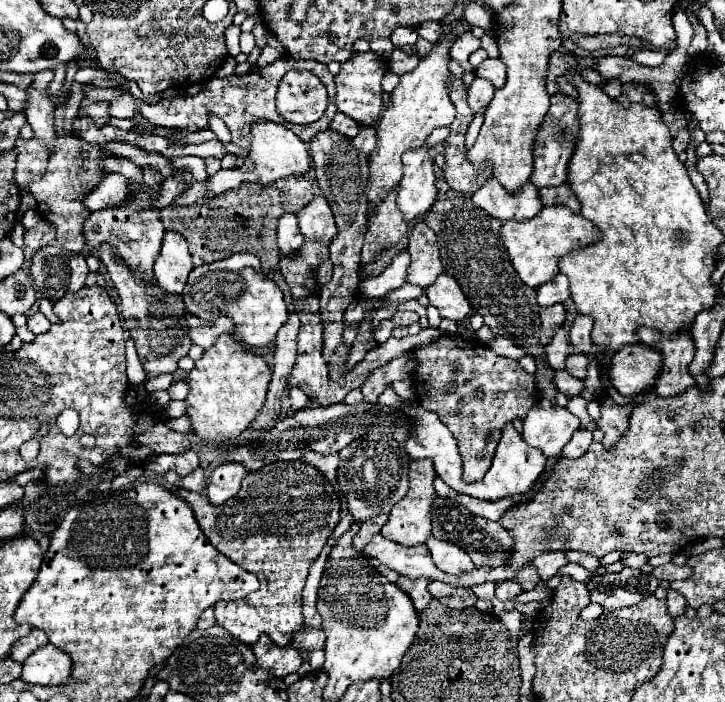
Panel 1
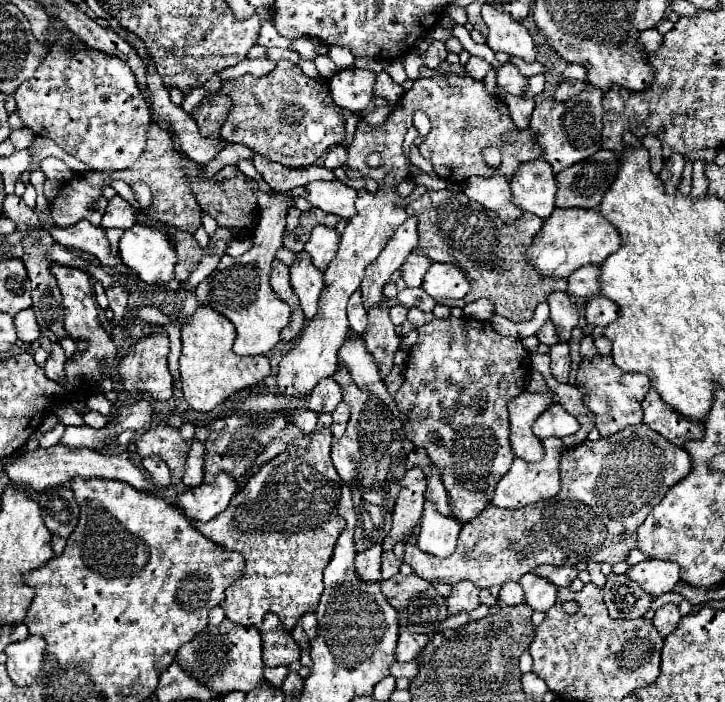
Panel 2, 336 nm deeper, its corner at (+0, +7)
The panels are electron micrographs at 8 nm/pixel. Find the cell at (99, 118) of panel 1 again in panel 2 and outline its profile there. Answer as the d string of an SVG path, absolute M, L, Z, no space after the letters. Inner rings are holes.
M61 29L59 39L53 43L51 51L41 61L35 75L15 91L15 101L17 101L17 111L21 115L21 121L27 129L31 129L35 135L51 137L69 155L77 157L79 161L83 161L85 165L97 171L129 169L147 147L151 113L137 89L129 65L125 65L125 61L117 57L109 57L107 53L101 53L99 49L73 47L73 33L69 29Z

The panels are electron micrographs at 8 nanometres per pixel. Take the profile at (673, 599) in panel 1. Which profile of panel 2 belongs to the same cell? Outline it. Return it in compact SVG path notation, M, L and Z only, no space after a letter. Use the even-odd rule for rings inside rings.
M667 603L667 605L663 605L661 609L657 609L657 613L655 613L655 617L653 617L653 625L657 627L657 631L659 631L663 637L667 637L667 635L677 627L679 619L681 619L679 607L677 607L675 603Z

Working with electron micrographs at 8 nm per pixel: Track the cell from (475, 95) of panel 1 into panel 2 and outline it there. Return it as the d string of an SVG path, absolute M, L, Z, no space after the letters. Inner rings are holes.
M471 57L469 63L465 65L465 69L467 69L467 73L469 73L475 81L483 81L485 75L487 75L487 71L491 69L491 65L489 65L485 59L481 59L481 57Z

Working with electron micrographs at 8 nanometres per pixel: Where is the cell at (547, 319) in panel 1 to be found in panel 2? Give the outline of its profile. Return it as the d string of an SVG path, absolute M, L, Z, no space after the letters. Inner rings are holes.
M555 291L547 297L547 303L551 307L551 321L557 329L557 337L559 341L569 341L573 327L579 321L579 313L575 309L575 305L571 303L569 295L563 291Z

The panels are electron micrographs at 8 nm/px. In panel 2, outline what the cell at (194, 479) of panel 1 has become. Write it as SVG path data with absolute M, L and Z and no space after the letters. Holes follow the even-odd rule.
M157 455L147 457L147 459L141 461L141 467L151 475L153 483L155 483L157 487L167 487L167 485L171 485L169 467L165 465L165 461L163 461L161 457L157 457Z

